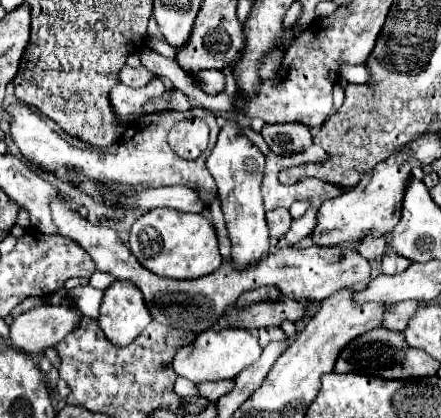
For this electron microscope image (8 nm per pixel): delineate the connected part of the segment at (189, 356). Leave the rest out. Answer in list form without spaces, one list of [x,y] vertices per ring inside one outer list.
[[[209,329],[197,335],[195,343],[185,345],[177,351],[173,367],[177,375],[187,377],[193,383],[235,379],[245,367],[253,365],[261,357],[261,345],[255,333],[245,329]]]

